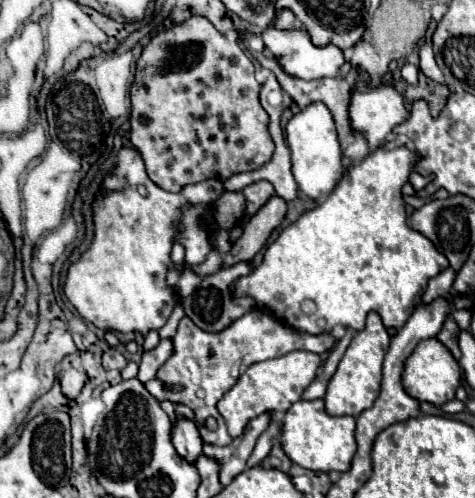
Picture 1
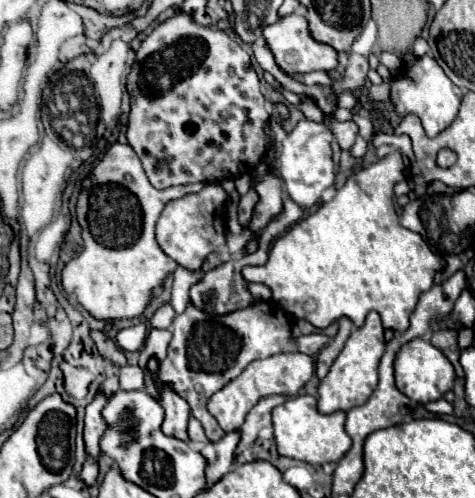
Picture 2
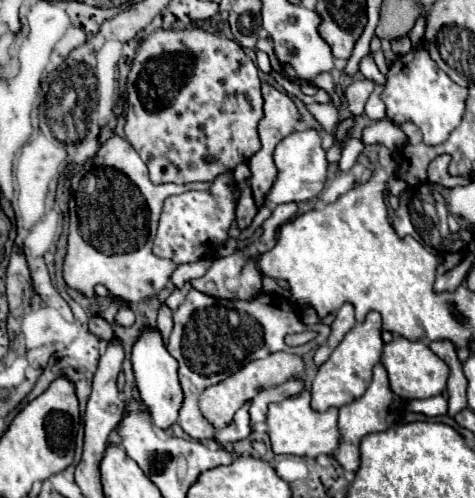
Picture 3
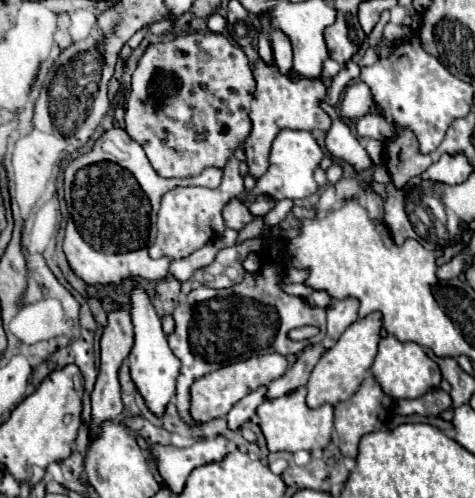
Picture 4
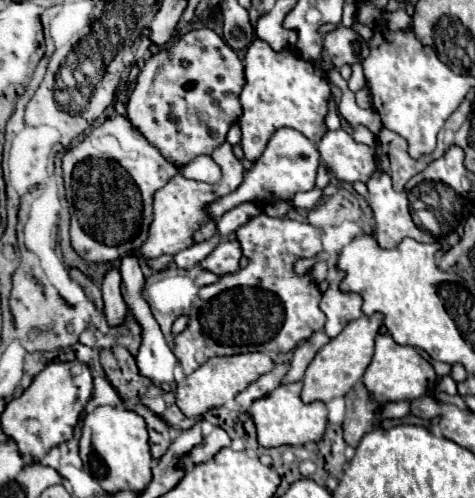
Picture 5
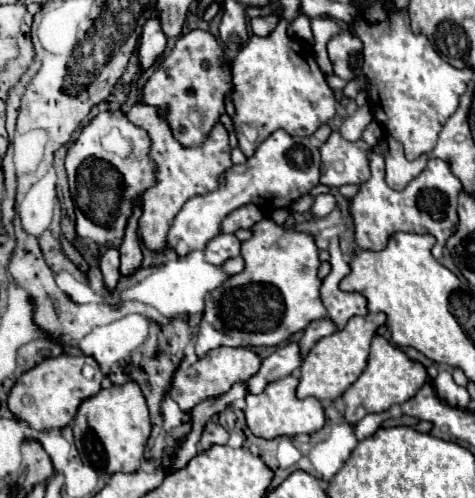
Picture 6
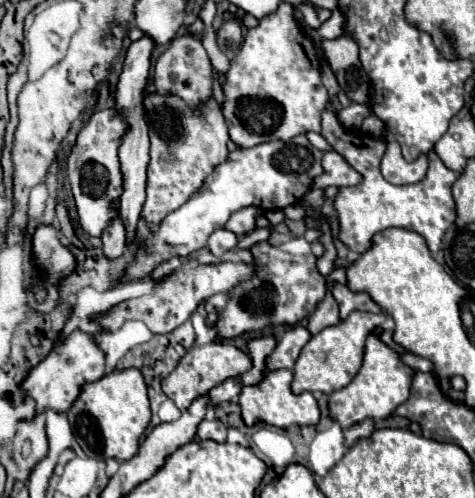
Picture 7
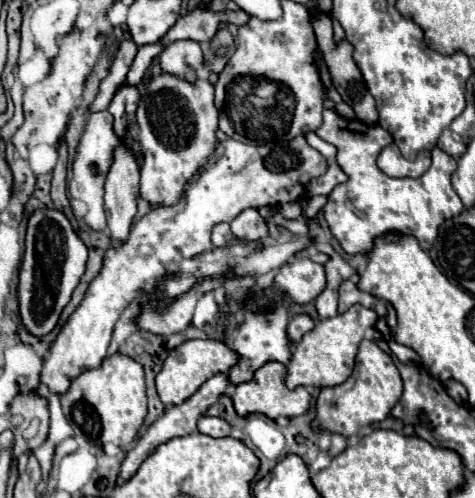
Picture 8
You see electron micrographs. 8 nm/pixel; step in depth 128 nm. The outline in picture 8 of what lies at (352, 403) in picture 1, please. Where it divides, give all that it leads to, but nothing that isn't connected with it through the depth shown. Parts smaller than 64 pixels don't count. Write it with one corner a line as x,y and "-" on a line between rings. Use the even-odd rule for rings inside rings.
360,304
352,306
344,314
338,314
328,320
316,322
312,332
304,334
300,344
294,346
292,358
288,362
288,376
286,376
286,386
294,390
296,386
338,386
342,384
354,370
356,364
356,354
358,354
358,344
364,338
364,332
374,326
378,320
378,314
372,312
370,308
364,308

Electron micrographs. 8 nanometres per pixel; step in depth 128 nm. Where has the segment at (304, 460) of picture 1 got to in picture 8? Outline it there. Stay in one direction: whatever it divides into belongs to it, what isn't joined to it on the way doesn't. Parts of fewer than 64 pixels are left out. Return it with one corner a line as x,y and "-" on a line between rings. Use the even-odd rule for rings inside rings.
268,362
264,364
260,370
256,370
254,378
250,382
244,382
244,384
238,384
234,388
234,406
236,406
236,412
240,416
248,416
248,414
264,414
272,420
276,420
278,416
286,416
286,418
294,418
294,416
302,416
308,412
310,408
310,402
312,402
312,396
308,394
308,390
304,386
298,386
294,390
288,390
286,384
284,384
284,378
286,378
286,366
280,364
280,362

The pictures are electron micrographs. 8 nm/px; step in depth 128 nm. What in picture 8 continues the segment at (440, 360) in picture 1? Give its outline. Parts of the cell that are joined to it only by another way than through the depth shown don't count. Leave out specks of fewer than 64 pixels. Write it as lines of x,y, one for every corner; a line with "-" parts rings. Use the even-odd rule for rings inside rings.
362,340
352,376
340,386
322,388
316,400
318,416
312,422
312,426
350,438
362,426
382,422
390,414
394,404
400,400
400,396
402,396
402,378
398,374
392,356
380,350
380,346
374,340

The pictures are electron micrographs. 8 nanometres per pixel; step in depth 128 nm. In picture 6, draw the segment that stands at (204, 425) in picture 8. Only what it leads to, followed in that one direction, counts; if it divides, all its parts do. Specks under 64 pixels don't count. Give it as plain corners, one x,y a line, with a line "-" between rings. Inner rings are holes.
208,422
206,428
204,428
204,432
202,432
200,448
202,448
202,450
208,450
208,448
212,448
214,444
228,444
228,432
226,432
220,424

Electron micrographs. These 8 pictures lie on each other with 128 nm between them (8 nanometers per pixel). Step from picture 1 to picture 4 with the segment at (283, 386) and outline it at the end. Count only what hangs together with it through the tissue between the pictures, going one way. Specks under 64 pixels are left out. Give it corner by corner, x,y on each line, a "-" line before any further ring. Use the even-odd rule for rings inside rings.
272,352
272,354
264,354
264,356
252,356
244,362
232,364
228,368
220,368
220,372
210,372
208,376
202,376
200,380
196,380
192,384
192,408
190,408
192,418
198,422
224,418
240,398
244,398
248,392
256,390
258,386
270,384
272,380
284,376
286,368
288,368
286,356

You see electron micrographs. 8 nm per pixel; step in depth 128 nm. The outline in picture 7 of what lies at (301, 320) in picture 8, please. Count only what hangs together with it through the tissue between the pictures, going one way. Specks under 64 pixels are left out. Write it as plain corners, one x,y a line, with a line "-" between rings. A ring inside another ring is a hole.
292,326
286,330
286,334
282,336
282,340
276,344
276,348
272,350
272,354
266,358
266,372
272,370
292,370
294,362
300,356
300,350
306,346
306,342
310,340
310,332
302,326

